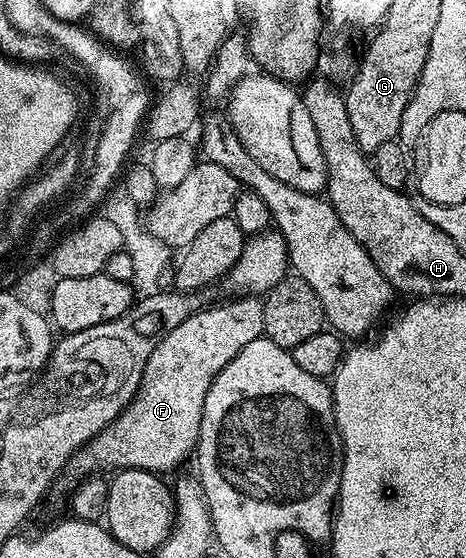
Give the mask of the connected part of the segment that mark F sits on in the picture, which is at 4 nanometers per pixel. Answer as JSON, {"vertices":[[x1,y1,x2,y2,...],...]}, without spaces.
{"vertices":[[233,296,228,300,230,302,225,302,222,306,209,306,206,310,194,309,193,314,187,316,183,324,179,324,179,328,171,328,171,332,167,332,161,337,159,344,155,344,143,368,135,397,113,421,113,425,100,430,80,451,81,466,89,470,85,472,96,471,93,469,100,462,106,462,112,468,150,470,155,475,165,476,168,475,168,470,175,469,188,454,190,457,196,451,203,420,203,400,207,400,207,392,215,376,219,376,219,372,223,372,223,368,227,368,227,364,231,364,231,360,235,360,235,356,243,352,243,348,247,348,251,340,264,335,264,308,260,297]]}

